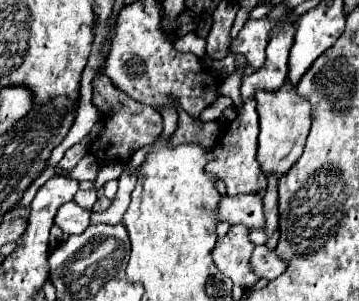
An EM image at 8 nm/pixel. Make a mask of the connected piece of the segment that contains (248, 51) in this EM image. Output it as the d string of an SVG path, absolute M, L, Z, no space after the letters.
M261 18L255 22L247 22L243 26L243 30L239 32L239 36L233 40L231 44L231 52L233 54L243 54L249 64L259 70L265 62L265 48L269 42L269 32L273 30L277 22L269 20L269 18Z

